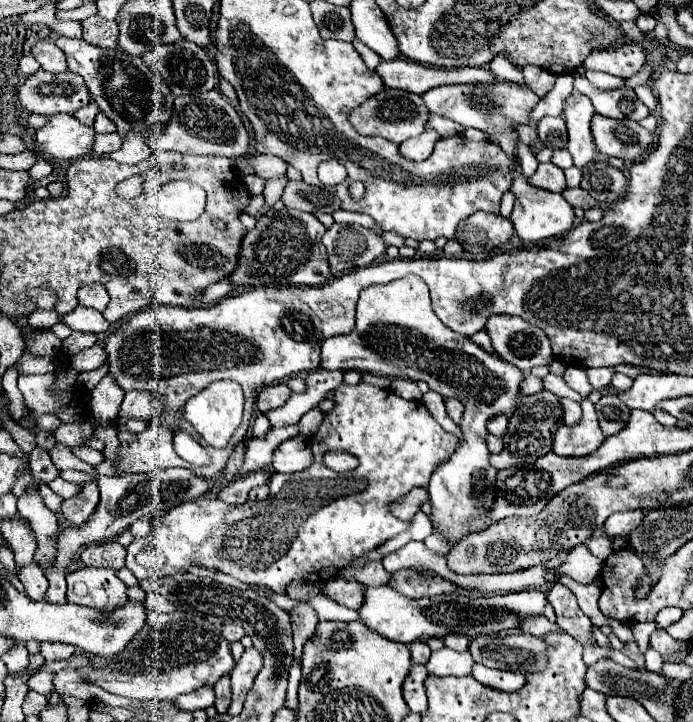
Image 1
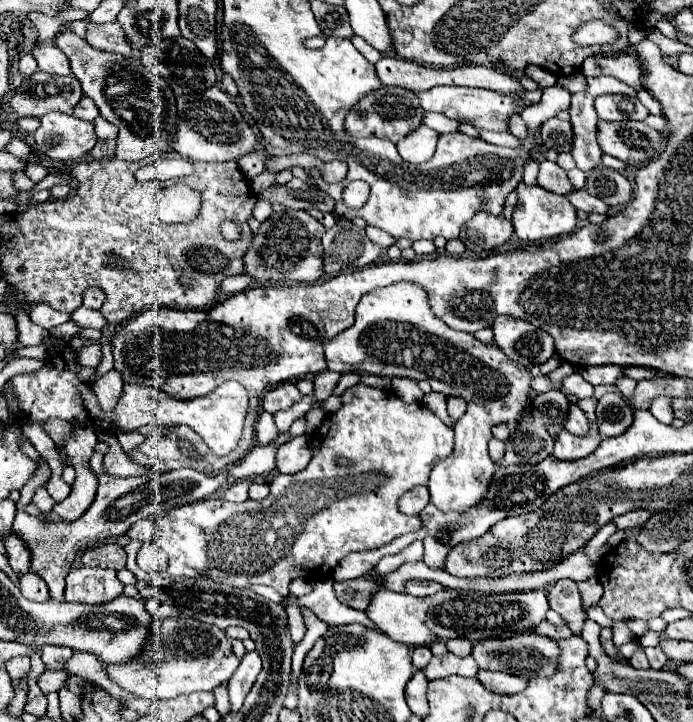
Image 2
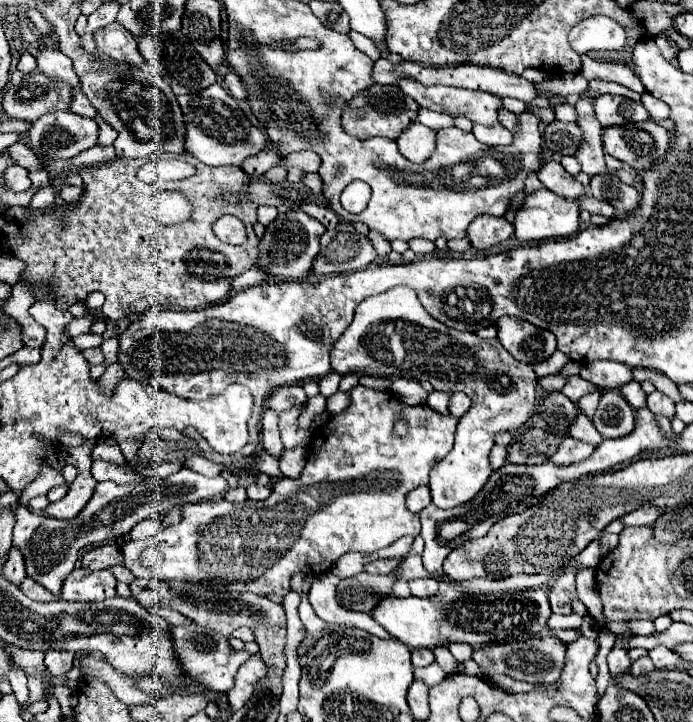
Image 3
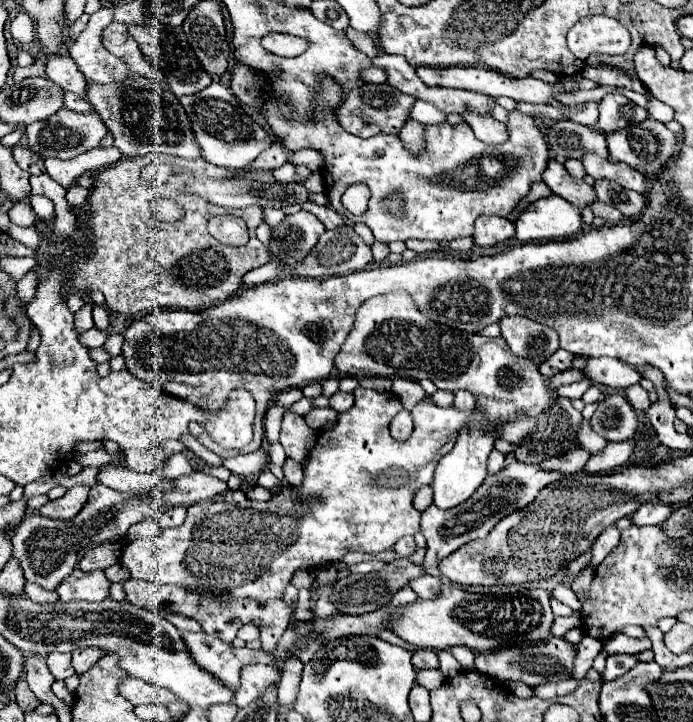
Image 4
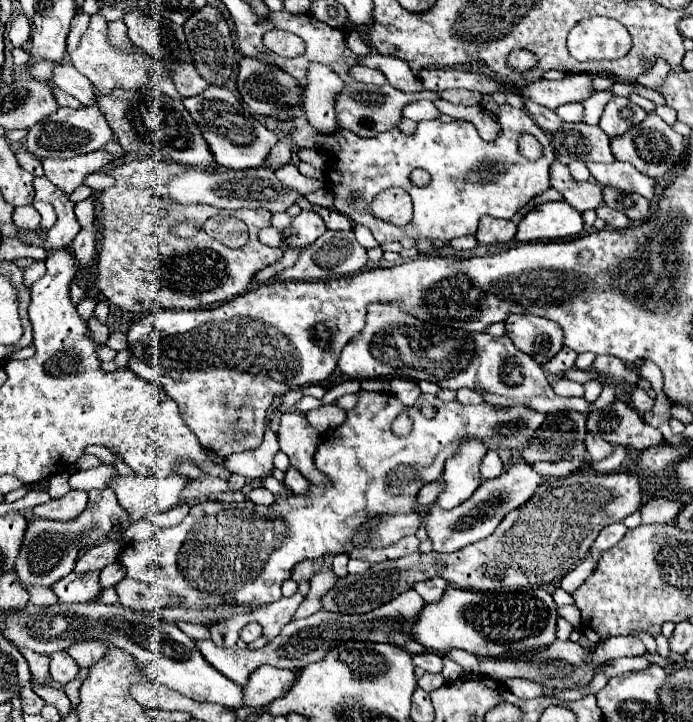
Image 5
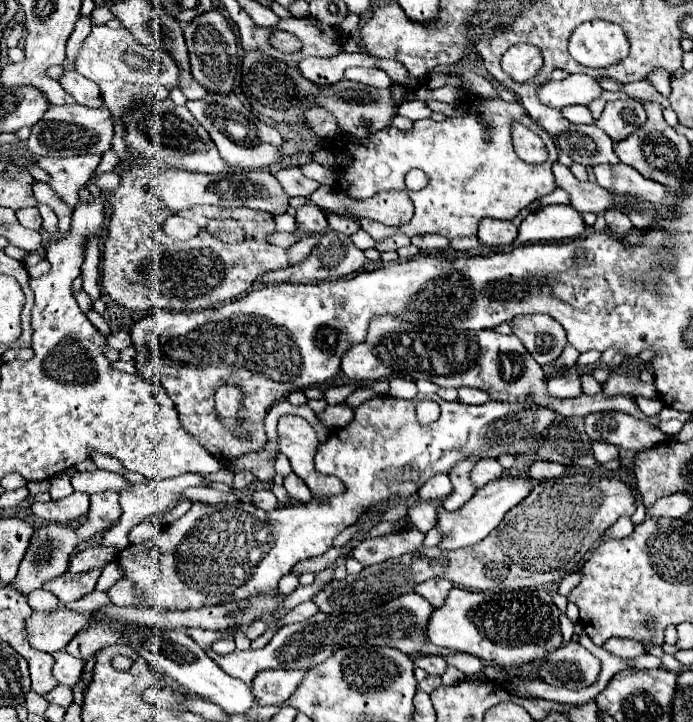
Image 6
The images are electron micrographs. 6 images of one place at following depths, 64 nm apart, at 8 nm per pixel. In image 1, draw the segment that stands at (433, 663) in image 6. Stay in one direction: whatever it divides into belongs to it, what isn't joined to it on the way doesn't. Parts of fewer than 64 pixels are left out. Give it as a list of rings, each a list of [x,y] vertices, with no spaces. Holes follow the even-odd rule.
[[[414,640],[410,646],[410,652],[412,652],[412,662],[418,662],[418,664],[426,664],[428,656],[432,654],[430,646],[424,640]]]

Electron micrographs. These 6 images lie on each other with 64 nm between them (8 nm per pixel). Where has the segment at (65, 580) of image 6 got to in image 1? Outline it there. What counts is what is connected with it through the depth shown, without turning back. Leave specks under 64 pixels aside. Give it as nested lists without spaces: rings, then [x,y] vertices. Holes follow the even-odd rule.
[[[82,568],[66,576],[68,602],[112,612],[128,602],[126,584],[112,568]]]

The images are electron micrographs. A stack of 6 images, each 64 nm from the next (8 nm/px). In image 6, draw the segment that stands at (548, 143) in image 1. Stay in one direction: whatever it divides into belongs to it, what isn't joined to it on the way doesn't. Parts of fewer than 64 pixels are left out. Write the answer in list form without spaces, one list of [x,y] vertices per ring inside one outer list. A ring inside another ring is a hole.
[[[570,124],[568,130],[564,130],[560,134],[560,142],[556,140],[556,144],[560,144],[560,152],[568,154],[574,162],[584,164],[584,166],[596,166],[596,164],[618,164],[618,156],[612,148],[612,140],[608,138],[608,134],[604,134],[596,124]]]

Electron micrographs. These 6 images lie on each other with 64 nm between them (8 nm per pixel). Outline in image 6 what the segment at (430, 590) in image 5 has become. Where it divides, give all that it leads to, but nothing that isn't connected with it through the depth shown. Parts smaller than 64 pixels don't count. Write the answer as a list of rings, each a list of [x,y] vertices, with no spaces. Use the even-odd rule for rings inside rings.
[[[432,578],[432,580],[426,580],[424,584],[418,584],[416,586],[416,592],[420,596],[424,596],[434,608],[438,608],[446,600],[446,594],[450,592],[450,588],[452,588],[452,582],[450,580]]]

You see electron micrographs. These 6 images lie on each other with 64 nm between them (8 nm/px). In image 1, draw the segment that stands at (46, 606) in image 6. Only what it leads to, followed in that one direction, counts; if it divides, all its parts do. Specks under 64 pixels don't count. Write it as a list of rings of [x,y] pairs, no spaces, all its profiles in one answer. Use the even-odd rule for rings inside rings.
[[[30,562],[28,566],[22,566],[22,568],[18,570],[18,578],[20,578],[20,582],[24,584],[26,594],[28,594],[30,600],[40,602],[40,600],[44,598],[44,592],[46,592],[46,588],[48,588],[48,580],[46,580],[42,568],[40,568],[36,562]]]

